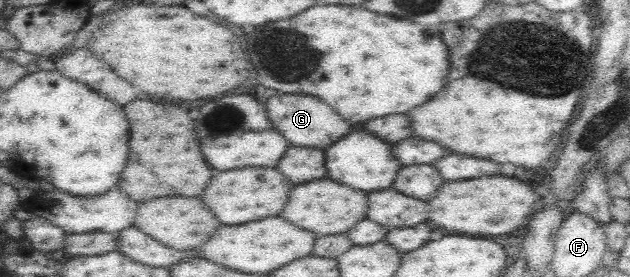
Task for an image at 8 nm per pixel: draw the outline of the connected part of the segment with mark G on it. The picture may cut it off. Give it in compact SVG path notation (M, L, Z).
M281 95L267 99L267 117L271 125L295 147L325 149L343 135L349 135L351 127L325 103L309 95Z

